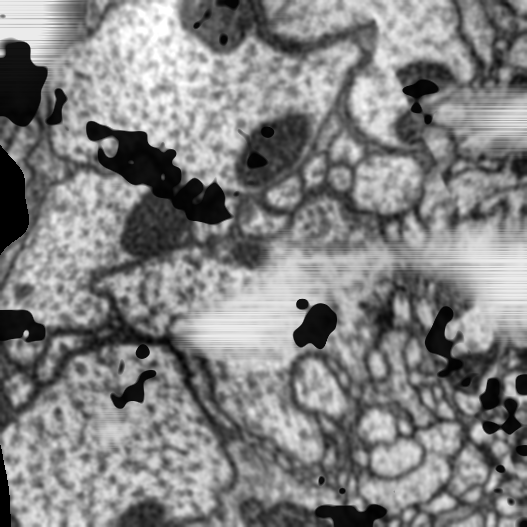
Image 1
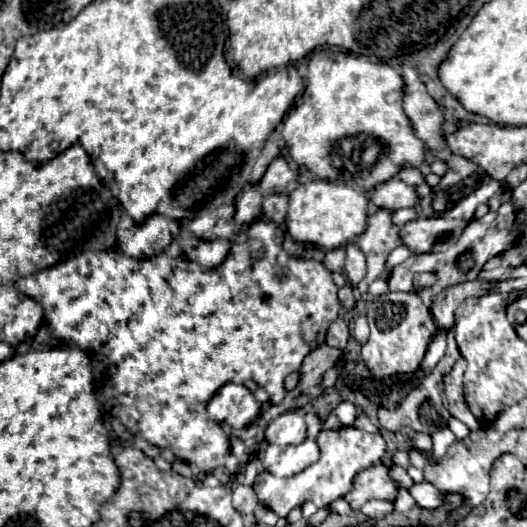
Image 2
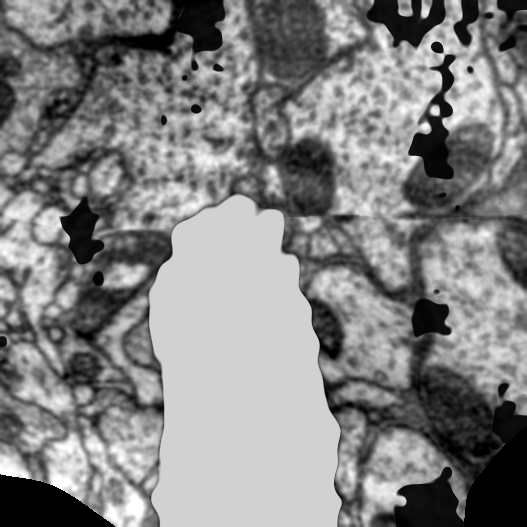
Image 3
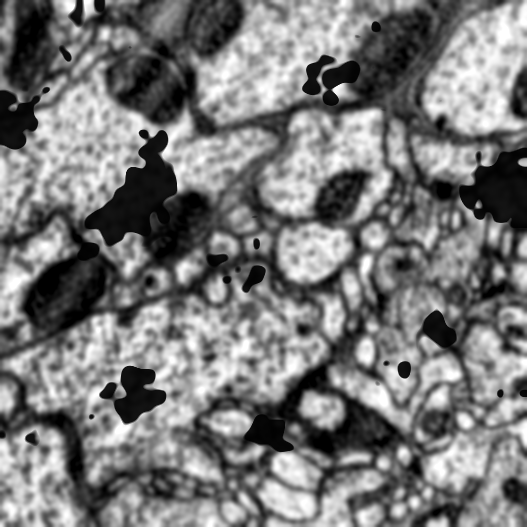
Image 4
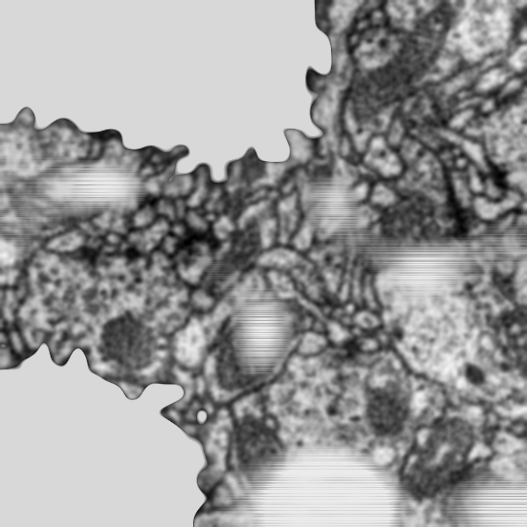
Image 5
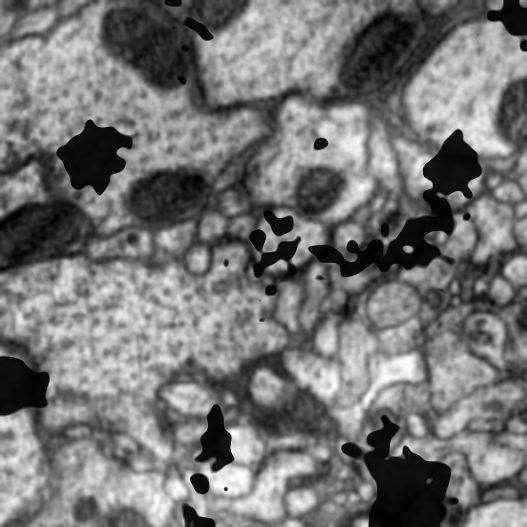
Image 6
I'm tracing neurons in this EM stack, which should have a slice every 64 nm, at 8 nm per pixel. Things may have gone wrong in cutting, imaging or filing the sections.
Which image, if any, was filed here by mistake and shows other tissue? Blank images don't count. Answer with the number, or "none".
5

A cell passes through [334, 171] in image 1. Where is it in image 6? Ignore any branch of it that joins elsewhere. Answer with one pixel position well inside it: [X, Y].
[240, 229]

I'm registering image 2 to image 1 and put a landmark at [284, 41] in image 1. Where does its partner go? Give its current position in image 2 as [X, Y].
[246, 64]

